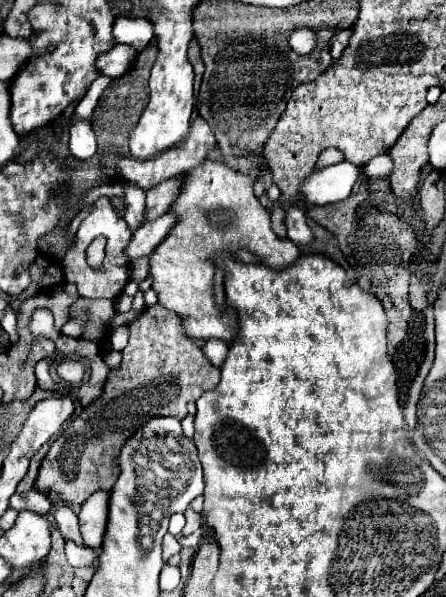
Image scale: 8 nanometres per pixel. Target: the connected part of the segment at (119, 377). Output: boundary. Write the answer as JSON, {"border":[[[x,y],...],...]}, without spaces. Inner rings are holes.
{"border":[[[153,305],[151,311],[145,311],[135,319],[151,321],[149,333],[135,335],[135,321],[129,325],[129,345],[123,349],[121,365],[107,377],[103,395],[67,423],[53,441],[41,463],[35,489],[55,491],[69,505],[81,505],[93,491],[111,491],[119,475],[117,453],[125,439],[145,423],[143,417],[163,415],[183,419],[189,401],[195,401],[205,391],[217,387],[219,369],[203,355],[201,347],[181,331],[181,327],[165,327],[165,321],[169,319],[179,323],[177,315],[161,313],[169,311],[161,305]]]}

